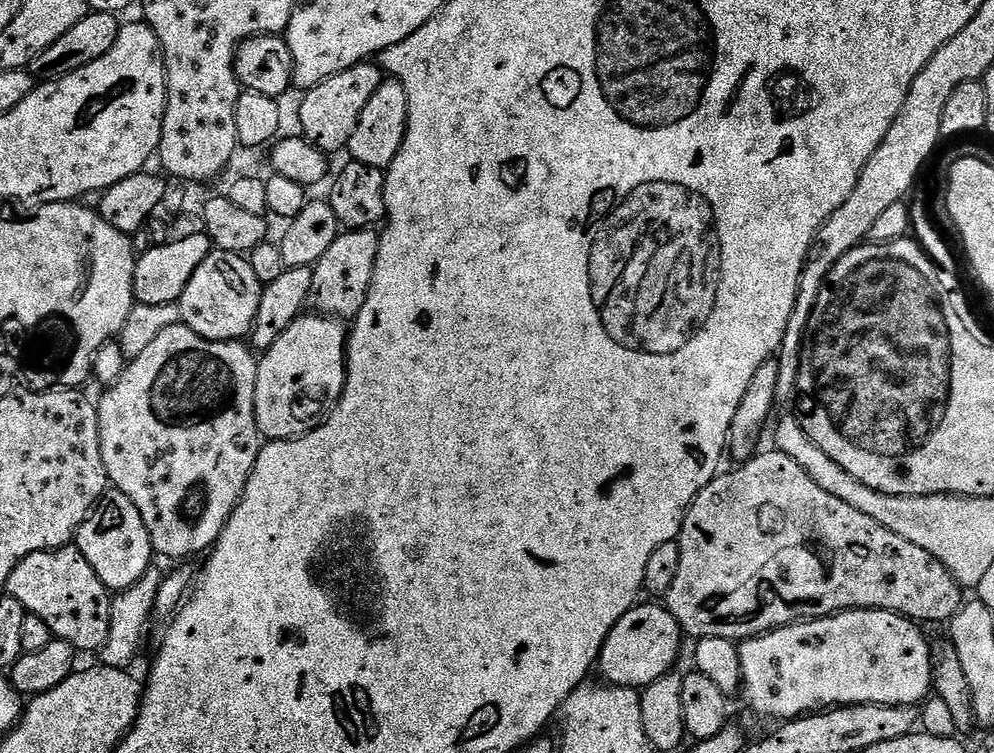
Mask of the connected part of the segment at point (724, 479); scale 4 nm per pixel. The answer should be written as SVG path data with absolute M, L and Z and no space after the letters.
M775 450L763 452L753 456L751 460L743 461L733 472L721 471L700 491L698 498L694 498L694 502L688 508L678 537L682 562L678 566L678 575L674 578L674 586L670 586L666 597L668 612L674 614L674 618L680 624L680 631L685 637L709 636L743 642L752 636L772 632L776 628L798 624L801 620L835 616L836 613L848 612L851 608L877 608L896 612L899 616L907 616L909 620L923 622L925 625L940 624L943 620L944 623L951 621L952 617L960 613L960 609L966 603L965 593L960 583L950 574L950 570L946 570L946 566L942 566L942 562L938 562L934 554L926 554L922 546L914 546L914 542L906 542L906 538L898 538L894 530L886 530L886 526L878 526L874 518L854 510L854 506L846 506L842 498L834 498L834 494L826 494L826 490L822 490L822 486L818 486L810 478L810 474L806 474L806 470L802 470L802 466L794 462L794 458L786 458L786 454Z

